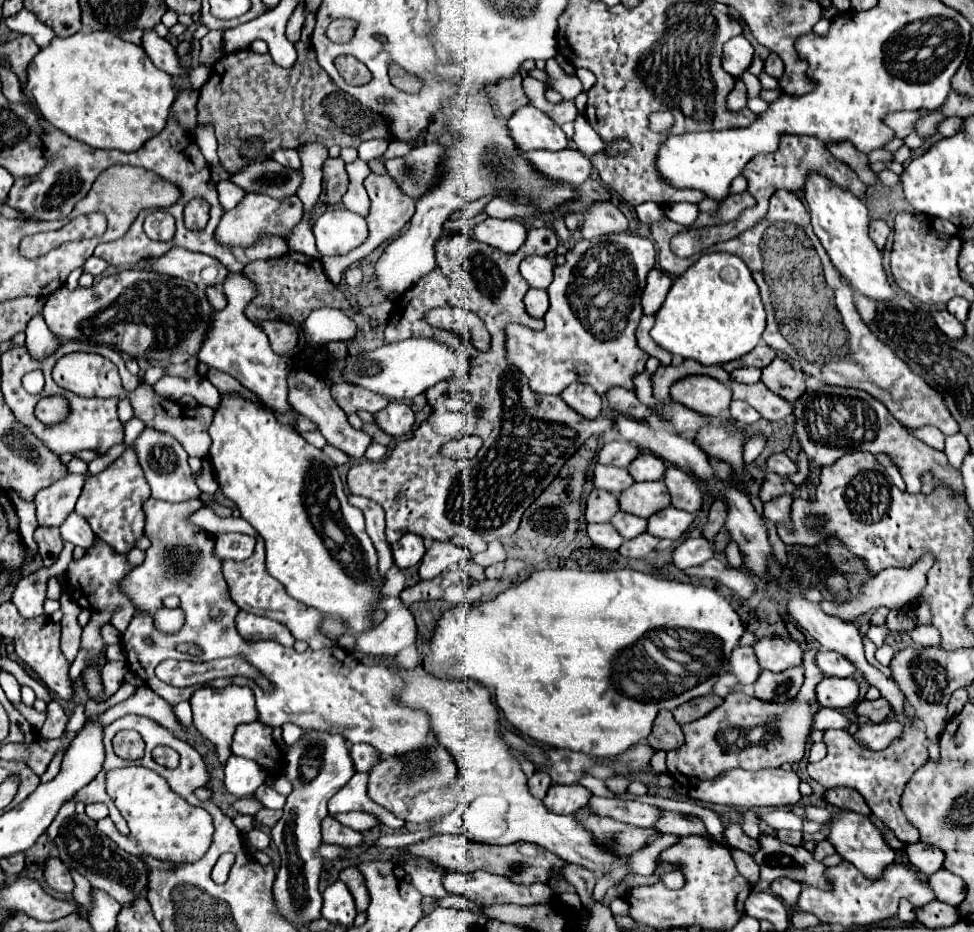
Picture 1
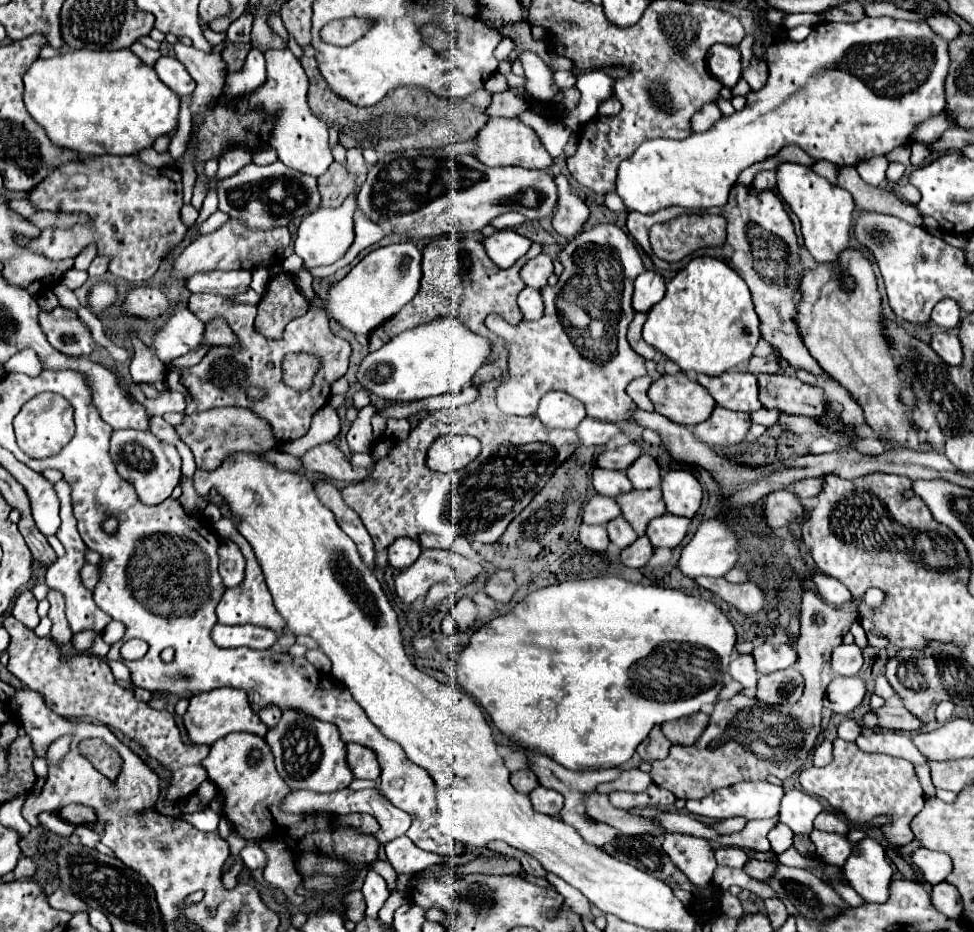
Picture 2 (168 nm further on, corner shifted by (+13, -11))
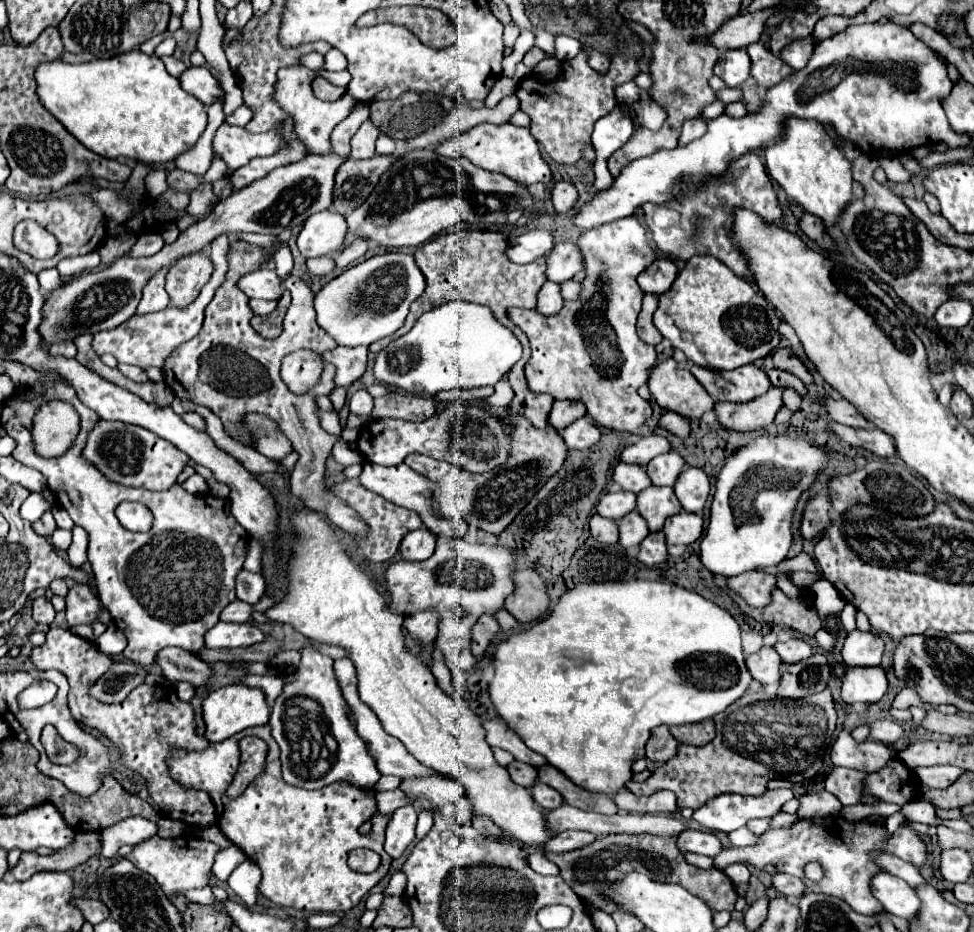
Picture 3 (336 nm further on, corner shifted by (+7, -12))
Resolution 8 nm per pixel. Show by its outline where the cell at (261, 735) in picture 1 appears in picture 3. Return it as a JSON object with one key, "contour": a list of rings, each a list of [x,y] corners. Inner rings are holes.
{"contour":[[[255,726],[255,728],[247,728],[223,742],[211,744],[207,750],[203,752],[183,752],[177,750],[173,754],[173,758],[169,760],[169,772],[173,778],[177,778],[181,784],[193,786],[197,790],[205,790],[209,792],[215,808],[217,808],[217,826],[223,830],[223,834],[235,844],[239,846],[249,860],[253,860],[255,864],[259,864],[261,872],[263,872],[263,880],[259,884],[259,892],[269,898],[271,902],[279,904],[279,906],[289,906],[289,908],[297,908],[297,910],[309,910],[309,912],[345,912],[351,910],[353,906],[359,904],[359,900],[387,874],[389,866],[391,866],[391,858],[389,854],[385,854],[383,850],[383,838],[385,838],[385,826],[389,822],[389,816],[381,816],[377,812],[377,804],[373,798],[369,798],[365,794],[365,790],[361,788],[353,788],[347,786],[345,782],[335,782],[327,788],[321,790],[303,790],[303,788],[293,788],[289,784],[285,784],[283,776],[281,776],[281,762],[279,762],[279,746],[271,736],[271,728],[269,726]],[[245,736],[259,736],[269,744],[269,754],[267,754],[267,770],[257,776],[243,794],[239,794],[237,798],[229,798],[227,796],[227,788],[233,782],[233,776],[237,772],[239,766],[239,740]],[[371,820],[373,828],[369,834],[361,834],[359,826],[363,822]],[[353,848],[371,848],[381,856],[381,864],[375,872],[371,874],[359,874],[353,872],[347,866],[347,852]]]}

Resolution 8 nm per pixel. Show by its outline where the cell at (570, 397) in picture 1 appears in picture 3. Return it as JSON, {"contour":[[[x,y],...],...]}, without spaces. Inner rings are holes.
{"contour":[[[555,400],[551,414],[549,414],[549,422],[555,430],[563,430],[563,426],[573,424],[577,418],[585,416],[585,404],[583,402],[573,402],[573,400]]]}

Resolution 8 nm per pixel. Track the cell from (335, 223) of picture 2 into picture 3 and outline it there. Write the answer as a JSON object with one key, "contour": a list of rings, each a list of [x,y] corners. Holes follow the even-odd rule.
{"contour":[[[323,210],[309,216],[297,236],[299,252],[305,258],[321,258],[339,252],[347,238],[347,220],[335,210]]]}

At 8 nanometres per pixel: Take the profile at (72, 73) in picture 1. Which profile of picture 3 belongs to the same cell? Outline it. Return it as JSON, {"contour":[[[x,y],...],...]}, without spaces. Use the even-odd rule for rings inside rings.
{"contour":[[[139,50],[83,64],[53,60],[35,70],[35,80],[37,96],[45,110],[83,146],[105,158],[125,156],[155,166],[175,160],[197,142],[207,126],[207,112],[201,102],[211,104],[223,94],[205,66],[187,68],[179,84],[157,56],[147,56]]]}

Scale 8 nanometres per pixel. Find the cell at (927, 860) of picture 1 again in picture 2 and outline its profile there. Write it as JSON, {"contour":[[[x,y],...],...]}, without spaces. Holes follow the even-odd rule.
{"contour":[[[917,849],[913,853],[913,863],[921,869],[923,879],[931,885],[937,885],[947,879],[947,875],[953,871],[953,861],[945,853],[937,853],[931,849]]]}

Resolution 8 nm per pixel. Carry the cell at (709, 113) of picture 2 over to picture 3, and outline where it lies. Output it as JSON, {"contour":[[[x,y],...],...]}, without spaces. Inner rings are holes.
{"contour":[[[693,118],[693,120],[687,120],[683,124],[683,132],[681,132],[681,138],[679,138],[679,144],[689,144],[697,138],[701,138],[707,130],[707,122],[703,118]]]}

